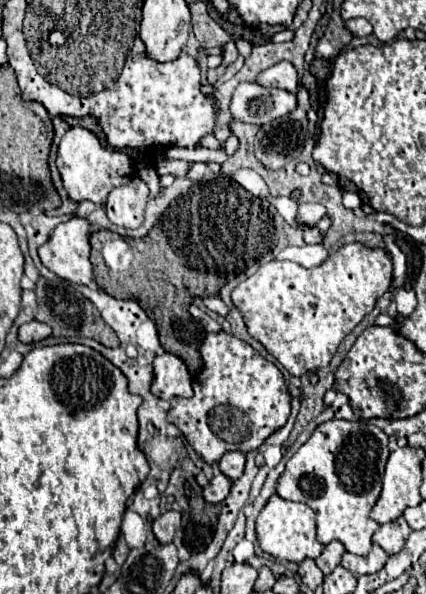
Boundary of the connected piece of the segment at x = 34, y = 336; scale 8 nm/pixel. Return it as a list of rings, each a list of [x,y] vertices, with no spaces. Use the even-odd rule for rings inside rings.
[[[32,320],[28,324],[22,324],[20,330],[18,330],[18,340],[22,344],[34,344],[34,342],[42,342],[46,340],[48,336],[52,336],[52,328],[44,322],[38,322],[38,320]]]

